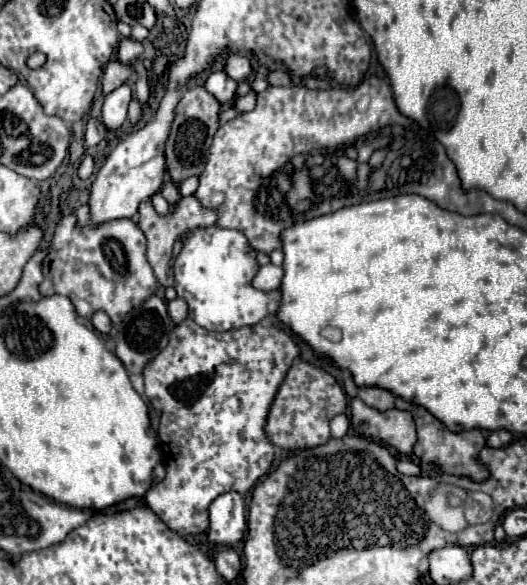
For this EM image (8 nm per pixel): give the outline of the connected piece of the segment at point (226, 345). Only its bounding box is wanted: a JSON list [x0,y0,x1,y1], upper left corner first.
[144,318,300,536]

